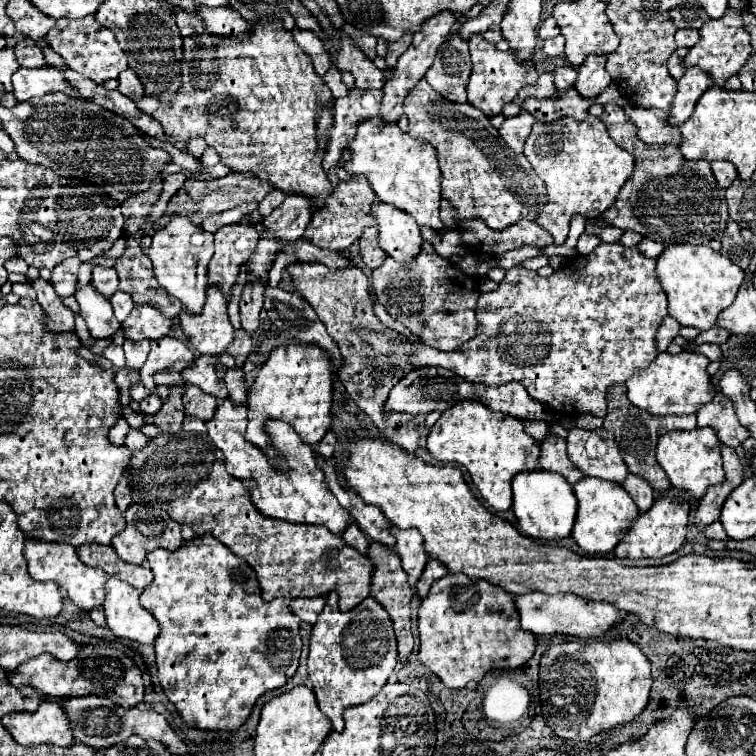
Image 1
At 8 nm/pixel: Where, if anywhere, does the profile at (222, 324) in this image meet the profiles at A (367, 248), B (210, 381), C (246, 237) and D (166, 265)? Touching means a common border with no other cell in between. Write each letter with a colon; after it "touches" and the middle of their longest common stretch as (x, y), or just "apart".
A: apart
B: touches (207, 354)
C: touches (220, 287)
D: touches (201, 307)

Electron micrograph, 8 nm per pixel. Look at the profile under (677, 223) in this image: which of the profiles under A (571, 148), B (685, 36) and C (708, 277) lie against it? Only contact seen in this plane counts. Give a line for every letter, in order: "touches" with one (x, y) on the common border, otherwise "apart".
A: touches (621, 148)
B: apart
C: touches (687, 242)

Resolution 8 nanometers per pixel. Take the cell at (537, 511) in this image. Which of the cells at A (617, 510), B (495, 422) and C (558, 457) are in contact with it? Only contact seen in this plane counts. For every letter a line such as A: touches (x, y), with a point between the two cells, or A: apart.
A: touches (576, 509)
B: touches (511, 481)
C: touches (559, 474)

